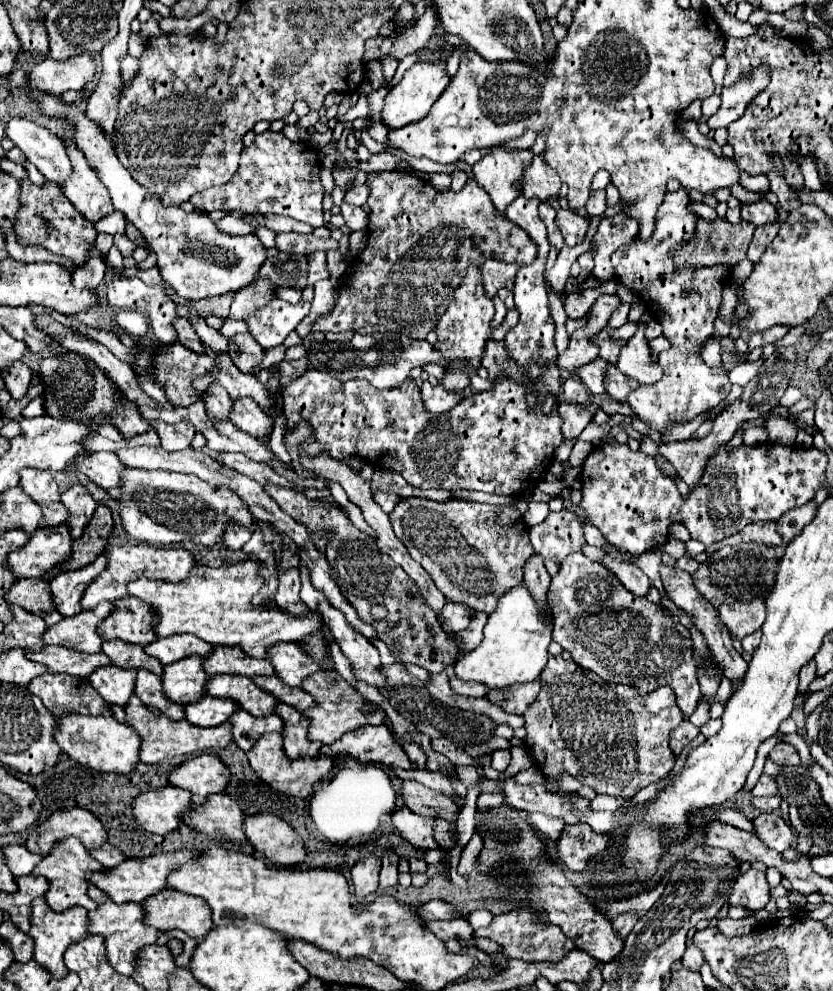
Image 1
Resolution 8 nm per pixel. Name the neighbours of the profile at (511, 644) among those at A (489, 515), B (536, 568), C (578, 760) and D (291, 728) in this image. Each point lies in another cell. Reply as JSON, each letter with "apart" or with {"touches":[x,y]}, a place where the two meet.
{"A":{"touches":[503,595]},"B":{"touches":[532,596]},"C":{"touches":[544,667]},"D":"apart"}

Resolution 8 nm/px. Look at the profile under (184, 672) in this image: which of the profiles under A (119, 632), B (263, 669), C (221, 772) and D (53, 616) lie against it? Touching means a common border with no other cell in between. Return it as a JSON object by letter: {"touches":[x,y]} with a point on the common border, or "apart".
{"A":"apart","B":{"touches":[204,668]},"C":"apart","D":"apart"}

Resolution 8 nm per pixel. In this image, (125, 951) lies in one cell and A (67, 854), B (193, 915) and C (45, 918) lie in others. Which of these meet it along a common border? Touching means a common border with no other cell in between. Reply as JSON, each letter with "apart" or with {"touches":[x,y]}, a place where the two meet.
{"A":{"touches":[92,899]},"B":{"touches":[148,924]},"C":{"touches":[87,922]}}

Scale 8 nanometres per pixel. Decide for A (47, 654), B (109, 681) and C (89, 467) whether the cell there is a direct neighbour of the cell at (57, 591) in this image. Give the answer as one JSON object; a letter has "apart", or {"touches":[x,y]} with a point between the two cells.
{"A":"apart","B":"apart","C":"apart"}

